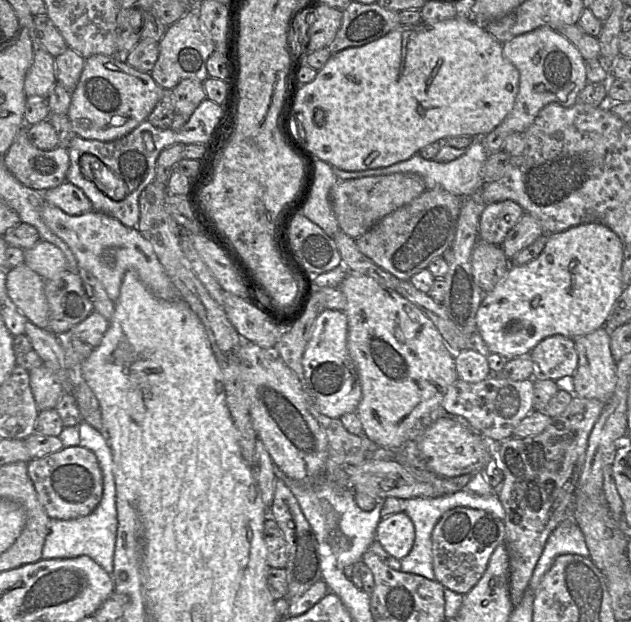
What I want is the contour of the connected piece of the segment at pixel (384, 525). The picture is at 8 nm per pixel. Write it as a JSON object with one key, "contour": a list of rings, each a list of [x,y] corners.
{"contour":[[[405,512],[393,514],[379,522],[375,539],[388,554],[402,560],[414,544],[414,524]]]}

